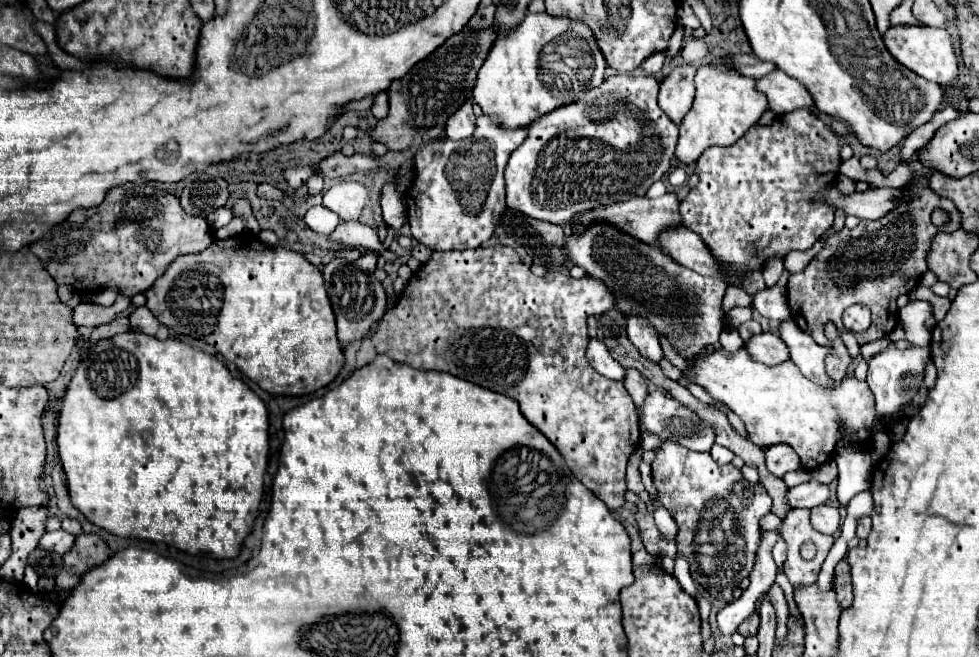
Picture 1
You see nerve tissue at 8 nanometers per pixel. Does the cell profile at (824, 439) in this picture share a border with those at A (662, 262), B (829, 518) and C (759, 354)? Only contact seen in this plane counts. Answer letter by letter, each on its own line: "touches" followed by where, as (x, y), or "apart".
A: touches (696, 356)
B: apart
C: touches (762, 362)

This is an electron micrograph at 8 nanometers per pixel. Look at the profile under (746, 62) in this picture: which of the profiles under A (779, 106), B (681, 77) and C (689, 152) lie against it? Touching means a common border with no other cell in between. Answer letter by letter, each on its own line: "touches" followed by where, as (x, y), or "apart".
A: touches (766, 74)
B: apart
C: touches (740, 73)

